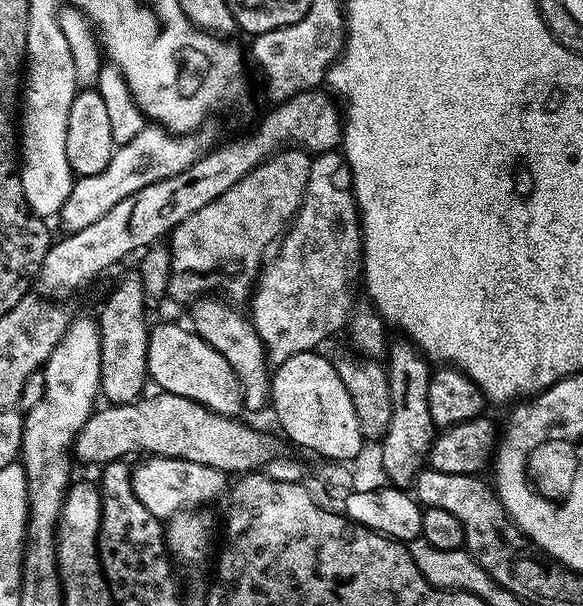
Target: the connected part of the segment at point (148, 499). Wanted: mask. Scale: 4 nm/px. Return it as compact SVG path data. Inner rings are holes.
M155 455L145 457L138 467L134 466L131 471L131 485L135 489L135 497L143 501L143 506L159 520L168 521L175 515L188 512L190 509L201 509L204 503L213 503L217 498L224 496L227 491L226 472L219 469L211 469L211 465L199 465L195 461L183 461L182 459L172 459Z

